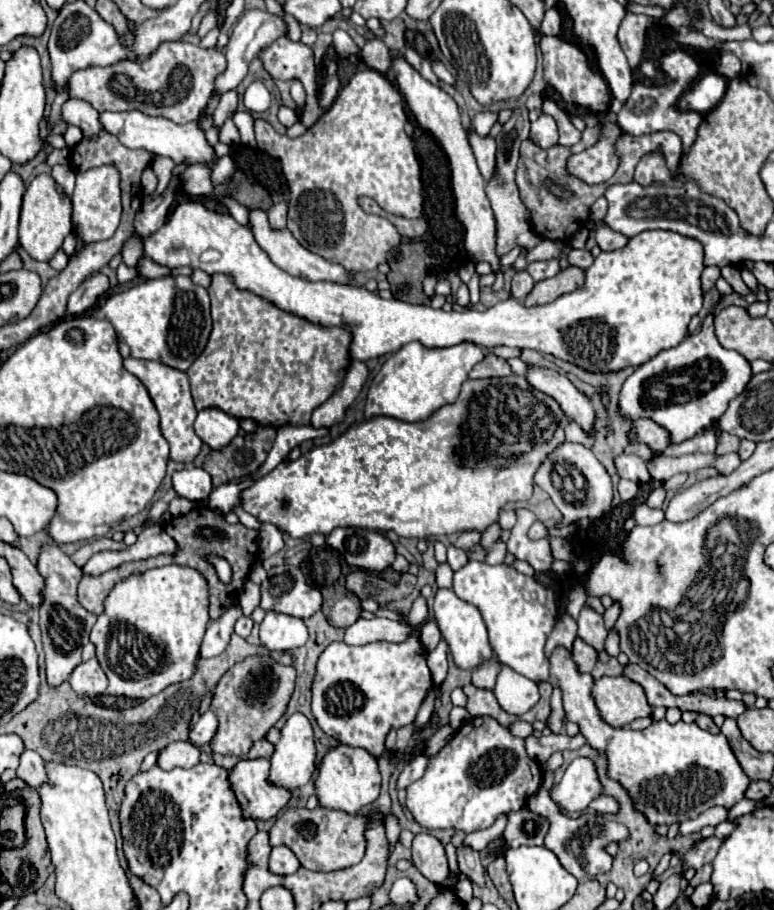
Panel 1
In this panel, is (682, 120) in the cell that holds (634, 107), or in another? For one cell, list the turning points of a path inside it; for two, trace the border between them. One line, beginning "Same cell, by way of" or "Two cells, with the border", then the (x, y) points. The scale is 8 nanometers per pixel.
Same cell, by way of (658, 119)

